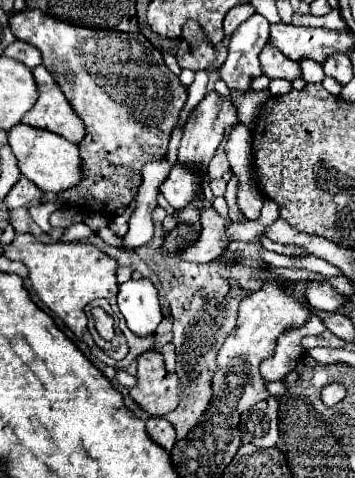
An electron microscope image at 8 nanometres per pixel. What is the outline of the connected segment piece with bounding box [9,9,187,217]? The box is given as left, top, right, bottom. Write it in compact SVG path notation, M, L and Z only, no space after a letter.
M39 9L11 13L9 25L19 41L31 43L41 51L45 69L59 83L89 131L83 139L85 143L79 143L83 181L77 189L71 187L57 195L45 193L43 203L63 199L63 203L83 213L99 211L111 217L137 195L141 167L165 155L169 133L187 101L187 91L143 33L75 27Z

